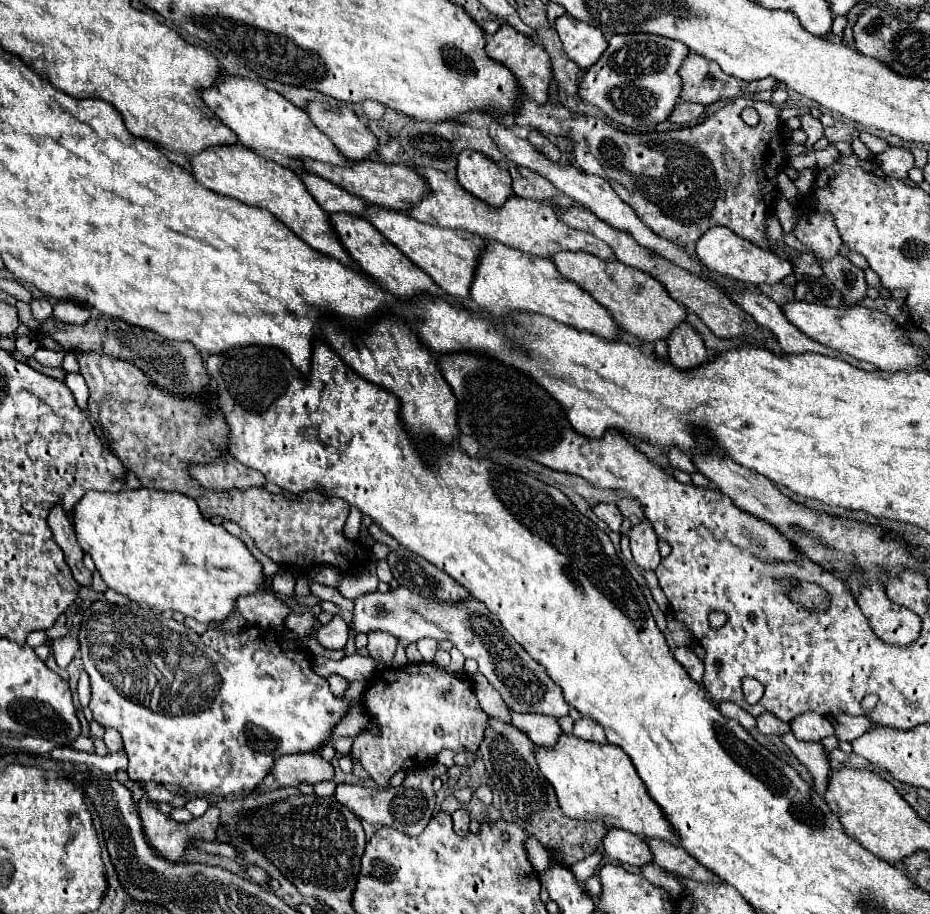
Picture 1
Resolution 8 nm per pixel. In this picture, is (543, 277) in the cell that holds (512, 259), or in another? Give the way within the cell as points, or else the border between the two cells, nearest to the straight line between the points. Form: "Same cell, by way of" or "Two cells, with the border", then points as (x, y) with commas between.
Same cell, by way of (535, 273)

